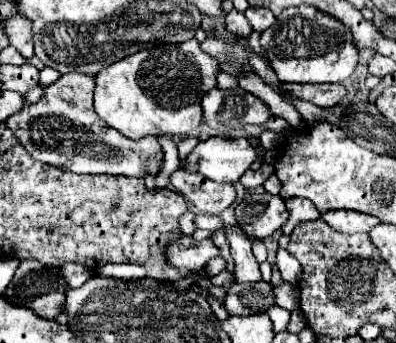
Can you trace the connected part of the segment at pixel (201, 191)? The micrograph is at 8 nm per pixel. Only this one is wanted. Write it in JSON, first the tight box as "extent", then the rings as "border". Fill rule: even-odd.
{"extent":[170,169,236,215],"border":[[[182,169],[172,173],[170,183],[190,205],[194,205],[196,213],[220,215],[236,197],[232,185],[212,183],[210,179],[204,179],[204,175],[192,175]]]}

